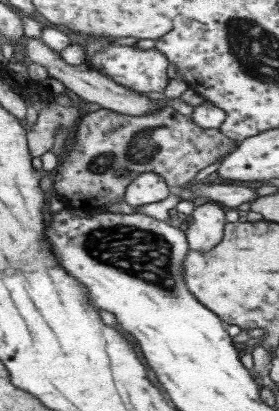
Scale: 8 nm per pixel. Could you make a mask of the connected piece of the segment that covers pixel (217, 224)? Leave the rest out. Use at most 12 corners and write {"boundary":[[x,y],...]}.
{"boundary":[[212,201],[198,202],[184,232],[188,249],[214,247],[226,219]]}

